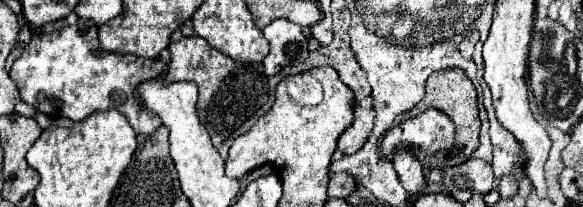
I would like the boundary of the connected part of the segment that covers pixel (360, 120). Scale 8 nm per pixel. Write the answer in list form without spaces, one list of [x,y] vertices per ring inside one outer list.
[[[357,106],[351,128],[347,128],[337,140],[337,150],[341,154],[355,154],[363,146],[363,142],[369,138],[373,130],[373,122],[375,122],[375,112],[371,108]]]

